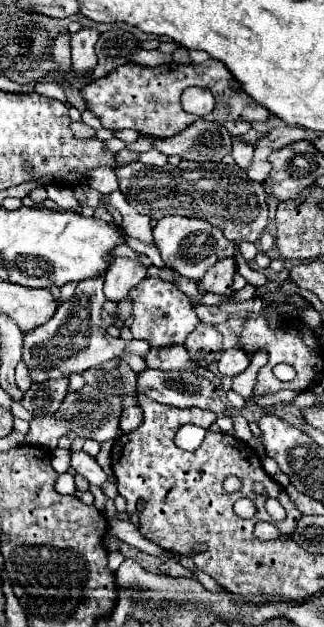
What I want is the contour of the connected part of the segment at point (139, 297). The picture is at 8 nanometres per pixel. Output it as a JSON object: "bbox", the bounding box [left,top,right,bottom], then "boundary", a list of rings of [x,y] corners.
{"bbox":[129,278,199,346],"boundary":[[[145,278],[141,280],[141,284],[133,288],[129,298],[133,300],[133,324],[131,324],[133,338],[147,340],[153,346],[167,346],[167,344],[177,344],[177,342],[183,344],[185,338],[199,324],[199,318],[193,312],[191,300],[165,280]]]}

